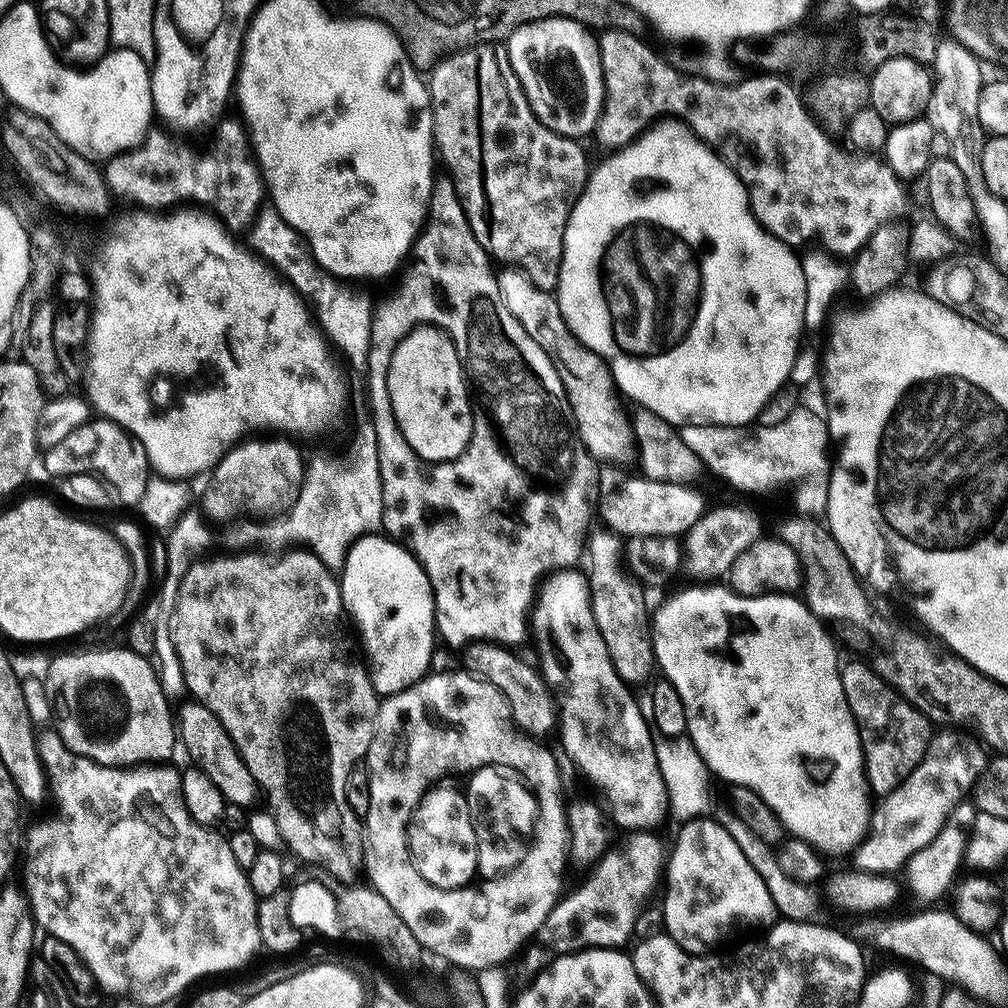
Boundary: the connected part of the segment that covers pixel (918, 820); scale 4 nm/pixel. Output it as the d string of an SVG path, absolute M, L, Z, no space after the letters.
M937 731L932 740L928 743L926 754L918 766L901 784L895 788L889 796L883 797L879 801L880 805L875 805L870 816L870 827L864 843L855 849L855 867L862 872L873 874L896 874L905 867L908 859L916 851L922 850L928 843L949 823L950 817L956 805L965 799L973 791L973 785L982 769L982 761L972 753L972 748L956 732Z

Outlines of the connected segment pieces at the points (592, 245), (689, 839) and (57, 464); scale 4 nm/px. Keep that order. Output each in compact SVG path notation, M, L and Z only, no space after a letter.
M668 118L653 123L631 144L605 156L608 157L597 168L595 165L589 171L584 192L576 200L564 227L564 253L560 259L560 277L554 289L562 318L566 318L568 329L584 343L585 348L608 363L617 389L625 397L628 395L636 406L650 410L666 423L673 426L717 424L731 428L751 425L759 417L762 406L766 406L772 395L789 383L794 358L802 347L800 332L805 331L806 279L801 257L792 253L795 252L793 245L785 244L757 222L752 207L748 205L748 191L735 170L699 136L693 136L692 129L679 119Z
M699 818L679 825L680 833L676 836L676 845L671 845L670 855L666 860L666 880L668 889L664 892L664 928L663 931L682 950L694 956L703 956L715 944L720 944L735 928L760 928L767 930L777 923L778 913L766 882L746 862L746 854L738 850L738 842L726 834L724 827L715 819Z
M103 418L89 419L87 424L78 426L76 430L66 434L66 438L58 442L58 446L47 449L43 456L44 468L53 478L93 473L112 484L114 490L118 490L121 505L124 506L139 505L150 477L150 465L144 447L134 443L132 437L113 420Z

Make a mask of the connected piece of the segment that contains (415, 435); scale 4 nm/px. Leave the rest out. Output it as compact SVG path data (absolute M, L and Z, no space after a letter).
M417 325L404 336L391 356L387 390L395 421L421 459L440 463L464 452L473 432L473 404L457 348L444 331Z

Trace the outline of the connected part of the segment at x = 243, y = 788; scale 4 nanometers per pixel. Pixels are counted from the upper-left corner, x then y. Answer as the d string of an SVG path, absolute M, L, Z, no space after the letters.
M191 703L178 712L178 736L182 741L182 748L192 755L193 765L210 774L210 780L222 790L227 803L237 804L246 810L251 809L255 805L252 803L256 800L256 794L258 795L254 774L250 774L246 762L240 756L240 751L234 746L230 734L226 734L216 715L204 704Z

